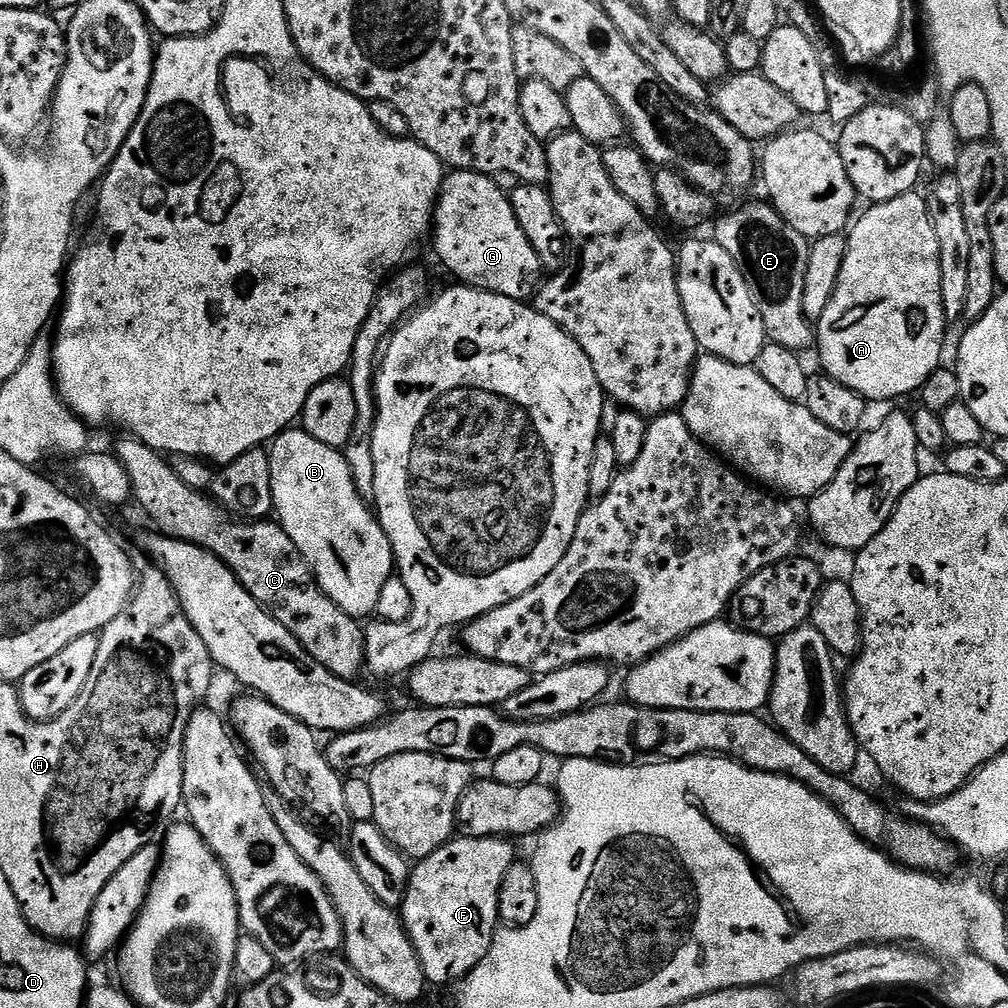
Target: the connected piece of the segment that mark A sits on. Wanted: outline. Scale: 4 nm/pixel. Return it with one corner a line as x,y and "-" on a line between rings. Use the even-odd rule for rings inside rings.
913,190
902,194
898,198
890,198
890,202
873,204
865,207
865,212
855,217
846,239
846,258
842,258
842,270
838,274
838,286
834,286
834,294
821,314
814,328
814,348
820,351
820,364
823,375
842,382
842,386
850,386
858,395
869,402
875,400
896,400
899,396
908,396
919,393
921,386
934,374
936,368
941,367
940,355
944,352
944,324
946,317
942,306
942,266
938,254
938,238
934,229
930,227
930,214
926,214
926,202
919,191

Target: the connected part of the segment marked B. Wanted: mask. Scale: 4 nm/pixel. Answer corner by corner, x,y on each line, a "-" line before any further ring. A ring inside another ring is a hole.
293,426
284,429
275,440
271,441
268,461
270,462
270,486
272,487
272,507
275,519
280,527
286,530
286,534
292,539
294,546
298,546
298,550
304,555
304,560
311,566
312,575
316,577
316,584
346,614
357,618
365,618
364,616
368,615
371,617
378,606
382,586
386,586
386,582
394,575
394,557
390,546
390,538
382,530
376,512
370,507
369,501
364,500
358,494
356,483
350,474
350,466
346,462
343,451
326,446
326,442
318,442
318,438
314,438
311,434
305,432
303,427

